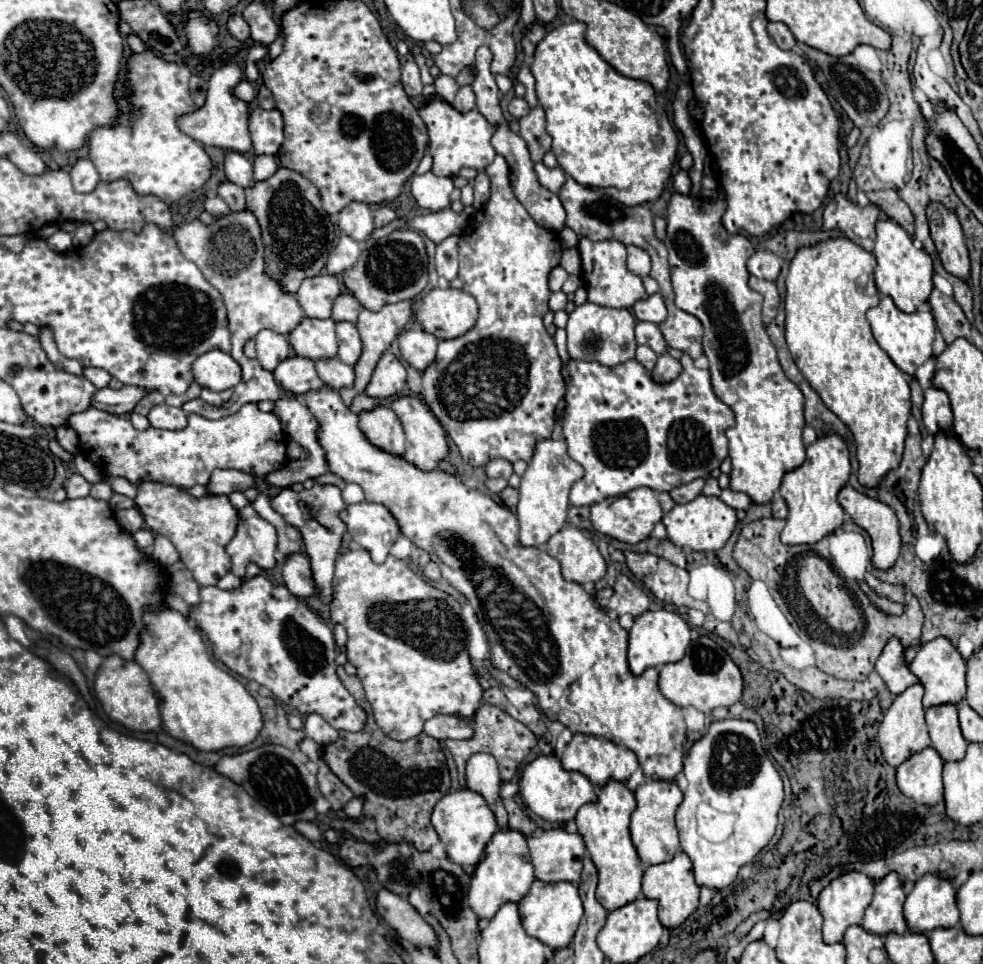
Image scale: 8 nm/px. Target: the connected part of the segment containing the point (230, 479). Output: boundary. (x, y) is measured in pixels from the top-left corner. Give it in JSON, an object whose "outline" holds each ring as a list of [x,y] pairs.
{"outline":[[[216,470],[212,474],[212,484],[208,484],[206,488],[212,494],[230,494],[234,490],[246,492],[254,484],[256,484],[254,474],[246,474],[246,472],[240,472],[240,470]]]}

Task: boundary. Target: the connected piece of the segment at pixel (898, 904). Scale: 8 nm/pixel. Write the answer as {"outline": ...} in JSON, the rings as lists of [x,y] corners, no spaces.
{"outline":[[[894,872],[888,874],[884,880],[876,882],[874,900],[866,910],[862,928],[878,936],[886,936],[890,932],[894,934],[908,932],[908,926],[902,914],[904,898],[906,896],[902,892],[902,884]]]}

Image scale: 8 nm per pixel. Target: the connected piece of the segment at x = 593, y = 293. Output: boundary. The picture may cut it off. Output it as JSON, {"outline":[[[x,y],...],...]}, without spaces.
{"outline":[[[580,238],[578,252],[582,258],[582,282],[588,292],[588,302],[608,306],[608,308],[632,308],[636,300],[648,298],[642,280],[634,276],[626,268],[626,248],[618,240],[602,240],[602,242],[592,242],[588,238]]]}

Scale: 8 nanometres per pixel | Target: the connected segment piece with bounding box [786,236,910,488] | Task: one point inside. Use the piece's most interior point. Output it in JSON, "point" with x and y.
{"point":[830,286]}

